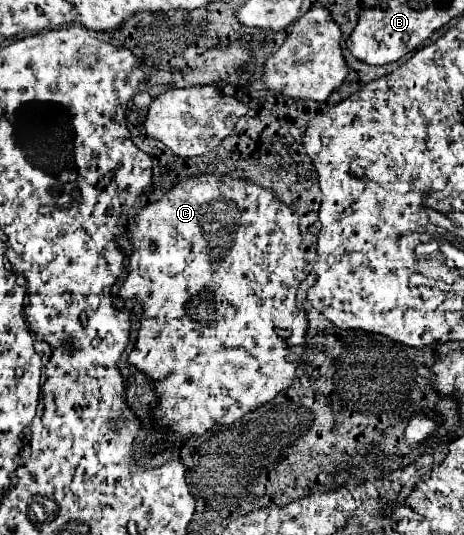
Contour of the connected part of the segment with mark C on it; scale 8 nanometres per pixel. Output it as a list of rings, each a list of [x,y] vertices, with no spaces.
[[[227,176],[187,178],[177,186],[173,186],[173,190],[167,192],[159,202],[147,204],[133,220],[129,220],[129,238],[133,240],[133,254],[129,256],[129,274],[123,282],[123,288],[119,290],[119,296],[121,298],[137,296],[143,302],[141,328],[139,328],[137,344],[129,354],[129,362],[155,380],[155,388],[159,396],[159,406],[153,410],[155,422],[167,426],[173,432],[171,438],[159,442],[159,448],[167,448],[181,438],[203,434],[211,430],[215,424],[233,424],[239,418],[243,418],[247,412],[255,410],[257,406],[271,402],[281,390],[291,386],[297,366],[291,366],[291,360],[287,358],[289,354],[287,348],[304,345],[307,318],[305,318],[305,310],[299,310],[295,306],[295,292],[307,274],[305,274],[305,258],[299,250],[301,244],[299,218],[291,212],[289,206],[279,202],[273,192],[263,190],[261,186],[247,180],[235,180]]]

